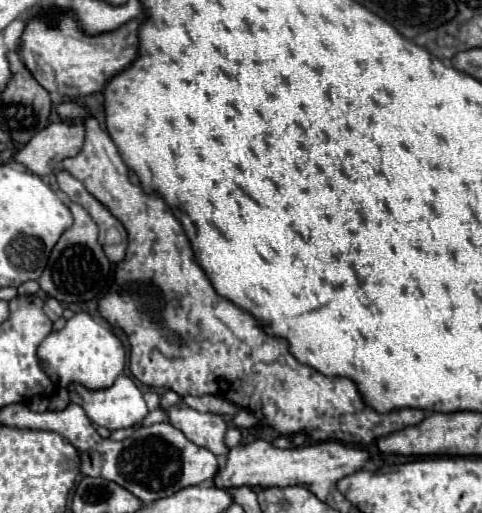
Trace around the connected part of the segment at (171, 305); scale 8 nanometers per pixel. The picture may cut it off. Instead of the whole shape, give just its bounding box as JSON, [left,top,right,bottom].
[56,101,426,445]

